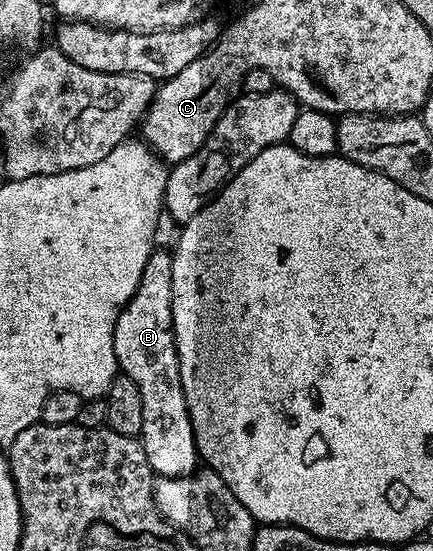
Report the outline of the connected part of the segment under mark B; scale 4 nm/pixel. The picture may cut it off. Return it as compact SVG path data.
M153 251L149 255L149 263L145 263L145 271L141 271L141 283L133 299L129 299L121 315L117 315L117 323L113 327L113 355L117 355L119 373L133 379L141 395L142 418L139 437L151 464L152 474L161 477L188 477L196 472L198 465L195 464L200 464L201 458L193 435L193 423L189 419L185 403L185 391L181 387L181 371L173 331L173 259L170 252Z

